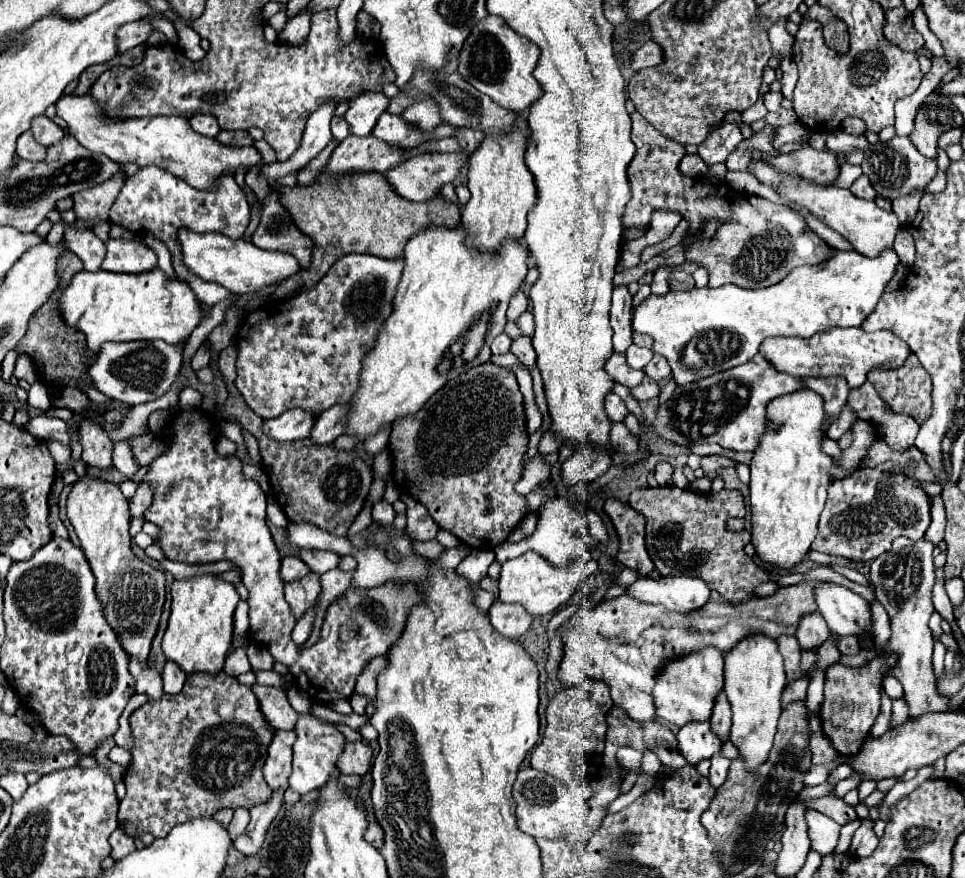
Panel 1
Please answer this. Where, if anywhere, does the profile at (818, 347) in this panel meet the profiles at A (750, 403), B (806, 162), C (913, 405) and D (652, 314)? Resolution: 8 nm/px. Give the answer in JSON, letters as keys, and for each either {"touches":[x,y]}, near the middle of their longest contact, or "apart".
{"A":{"touches":[802,378]},"B":"apart","C":{"touches":[887,369]},"D":{"touches":[808,336]}}

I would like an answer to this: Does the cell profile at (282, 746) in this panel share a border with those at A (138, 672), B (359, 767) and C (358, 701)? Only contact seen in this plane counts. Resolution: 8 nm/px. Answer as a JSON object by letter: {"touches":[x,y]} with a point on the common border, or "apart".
{"A":"apart","B":"apart","C":"apart"}

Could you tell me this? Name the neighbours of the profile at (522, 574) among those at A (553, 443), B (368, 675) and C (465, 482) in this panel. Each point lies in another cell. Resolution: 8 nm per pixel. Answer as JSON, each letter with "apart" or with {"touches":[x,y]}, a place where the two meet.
{"A":"apart","B":"apart","C":"apart"}

